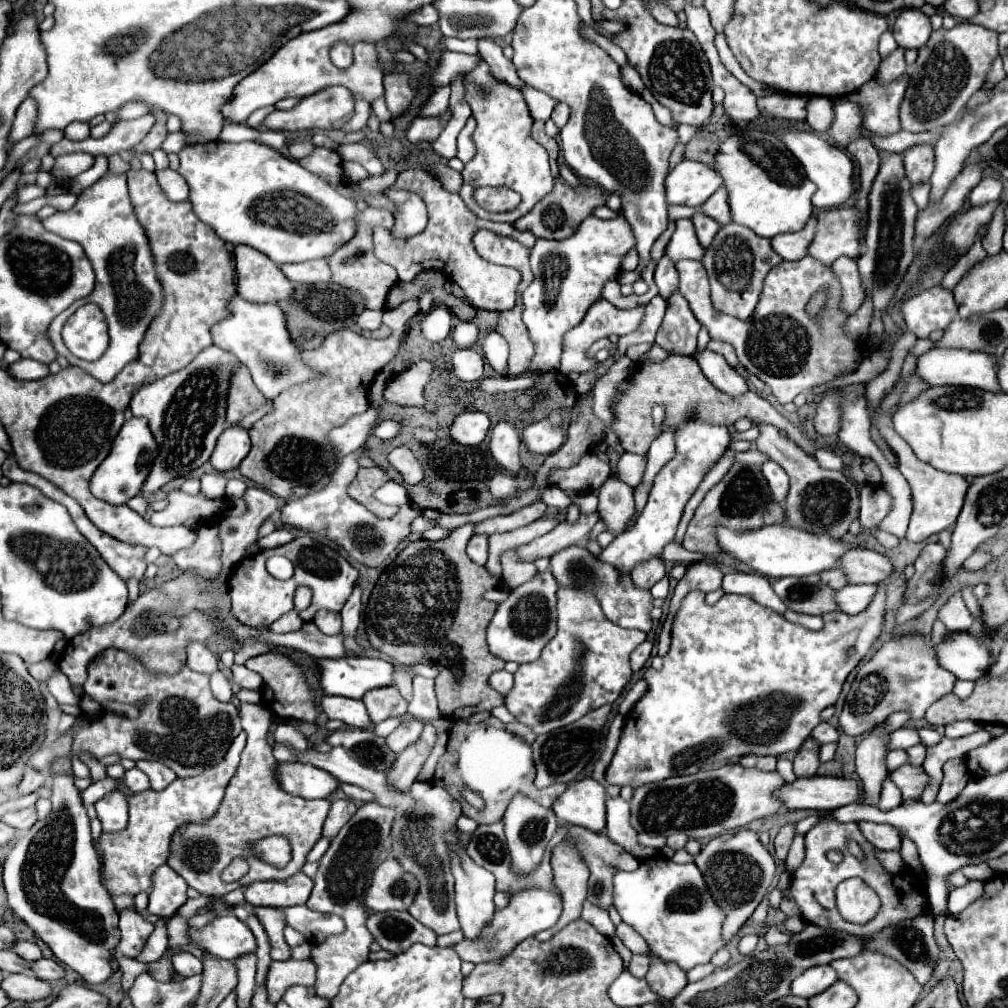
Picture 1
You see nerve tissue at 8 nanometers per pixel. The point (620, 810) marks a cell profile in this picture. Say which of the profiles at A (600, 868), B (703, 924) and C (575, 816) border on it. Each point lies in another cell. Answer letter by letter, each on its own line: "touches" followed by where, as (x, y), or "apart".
A: touches (621, 846)
B: touches (649, 856)
C: touches (606, 814)

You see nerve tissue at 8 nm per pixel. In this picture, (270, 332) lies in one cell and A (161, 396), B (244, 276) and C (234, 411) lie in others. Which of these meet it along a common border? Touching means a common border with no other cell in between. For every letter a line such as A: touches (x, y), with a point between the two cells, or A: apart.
A: touches (227, 351)
B: touches (254, 302)
C: touches (252, 379)

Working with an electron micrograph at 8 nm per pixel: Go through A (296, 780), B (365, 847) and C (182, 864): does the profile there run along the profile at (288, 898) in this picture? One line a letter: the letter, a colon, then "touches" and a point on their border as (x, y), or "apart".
A: apart
B: touches (311, 890)
C: touches (261, 880)

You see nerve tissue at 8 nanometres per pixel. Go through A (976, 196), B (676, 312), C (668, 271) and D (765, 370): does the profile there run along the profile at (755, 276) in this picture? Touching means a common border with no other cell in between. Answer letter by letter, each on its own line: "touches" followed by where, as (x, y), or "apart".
A: apart
B: apart
C: apart
D: touches (729, 314)

